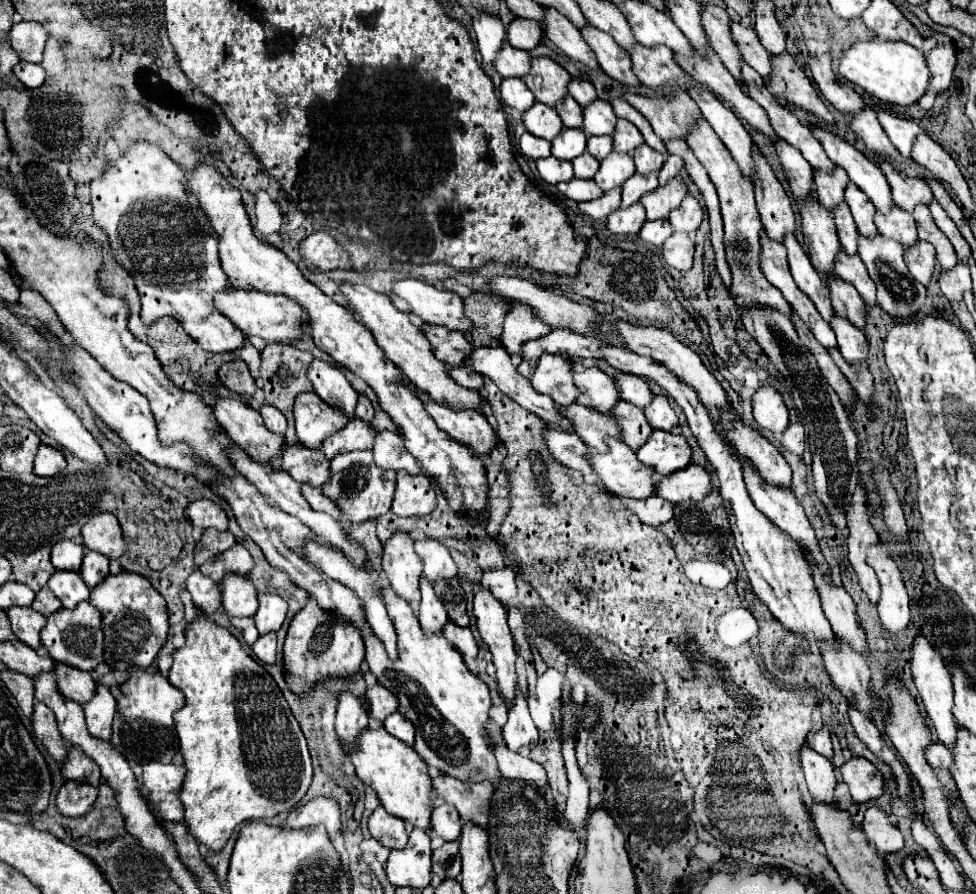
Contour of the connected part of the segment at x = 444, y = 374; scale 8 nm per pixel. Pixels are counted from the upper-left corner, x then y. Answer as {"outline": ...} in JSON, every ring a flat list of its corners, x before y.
{"outline":[[342,284,342,292,346,294,356,320,362,322,368,330,372,330,378,346,384,350,384,354,398,366,404,370,404,374,408,376,408,380,420,388,422,392,428,392,432,396,432,400,444,400,444,404,452,404,452,408,472,408,472,410,482,410,488,402,470,388,460,388,460,384,456,384,446,370,446,364,436,360,432,346,428,344,428,338,408,320,408,314,400,312,388,296,378,294,374,290,370,290,368,286,354,286,354,284]]}

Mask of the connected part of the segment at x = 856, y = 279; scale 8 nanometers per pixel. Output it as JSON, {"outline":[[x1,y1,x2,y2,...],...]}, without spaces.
{"outline":[[840,250,840,256,836,256,836,274,850,282,866,302,876,302,876,286,872,284,858,254,848,256,844,250]]}

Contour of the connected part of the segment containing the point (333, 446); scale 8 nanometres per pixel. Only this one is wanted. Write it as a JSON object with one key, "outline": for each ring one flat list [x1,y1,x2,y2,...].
{"outline":[[354,418,346,424,346,428,332,434,328,440,324,440,320,450,326,454,328,460,332,460,336,454,342,454,342,452,372,448,374,438,376,438,374,426,370,422,362,422]]}

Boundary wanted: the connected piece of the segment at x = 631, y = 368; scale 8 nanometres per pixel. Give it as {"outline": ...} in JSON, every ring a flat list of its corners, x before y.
{"outline":[[566,328,552,330,550,334,524,344,524,348,522,348,524,360,522,360,518,370,524,376,528,376,530,368,532,368,530,360,538,360,542,354,556,354,556,352,562,354,562,356,602,358,612,368,616,368,620,372,628,372,628,374,636,374,636,376,644,376,648,380,654,380,658,386,662,386,682,406,682,410,688,418,688,424,690,424,694,436,698,438,700,448,706,452,708,460,716,468,716,474,718,474,718,480,720,480,720,494,724,498,724,508,728,510,736,548,738,548,742,562,746,566,754,594,770,608,774,618,778,618,792,632,804,636,806,644,810,644,810,640,808,640,810,634,816,636,814,642,832,640,834,632,828,624,828,618,822,612,820,596,816,592,816,584,814,584,810,566,806,564,802,552,798,550,798,544,788,534,780,532,780,528,776,528,762,512,756,510,756,506,752,504,752,500,748,496,748,490,744,488,742,464,736,460,734,448,730,446,728,440,724,440,724,436,720,436,720,432,716,432,716,424,712,424,712,416,708,416,708,408,704,408,704,404,700,404,700,400,692,392,692,388,688,388,682,380,674,380,674,376,662,364,656,364,656,360,652,360,650,356,640,356,636,352,628,352,628,350,624,350,620,346,612,346,612,344,600,344,600,340,592,340,592,336,580,336,576,332,568,332]]}

